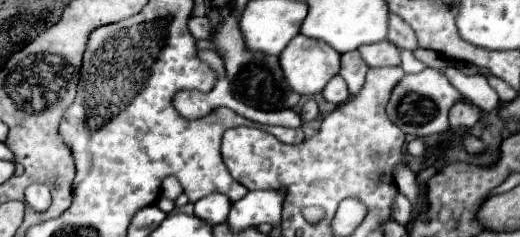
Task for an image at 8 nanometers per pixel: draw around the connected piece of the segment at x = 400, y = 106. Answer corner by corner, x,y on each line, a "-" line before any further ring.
424,69
416,75
406,75
392,91
390,103
386,107
388,117
408,135
426,137
434,133
446,133
448,125
448,111
460,99
460,93
448,83
448,79
436,69

